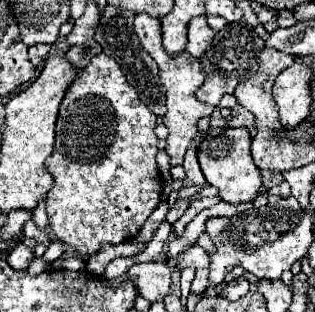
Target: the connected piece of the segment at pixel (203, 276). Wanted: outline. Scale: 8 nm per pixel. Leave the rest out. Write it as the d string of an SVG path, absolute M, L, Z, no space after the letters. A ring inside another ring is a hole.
M209 269L196 270L195 281L193 281L193 285L191 285L191 291L193 291L193 293L201 293L201 291L205 291L209 285L211 285L211 283L209 283Z

